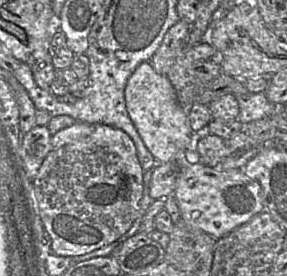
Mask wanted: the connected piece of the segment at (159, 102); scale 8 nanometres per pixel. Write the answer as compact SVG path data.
M142 62L127 80L124 89L125 105L144 144L157 162L175 162L179 168L173 196L176 199L181 218L196 225L214 239L220 239L254 215L265 210L263 191L258 181L249 178L241 169L219 171L199 163L199 154L189 150L192 129L188 113L180 106L176 91L165 75L157 73L151 63Z

